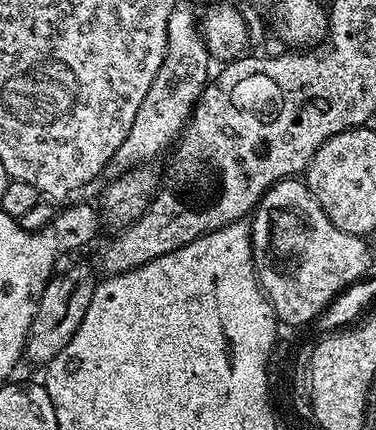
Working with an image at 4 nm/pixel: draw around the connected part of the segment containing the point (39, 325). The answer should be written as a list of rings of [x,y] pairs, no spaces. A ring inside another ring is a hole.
[[[71,268],[63,273],[60,271],[47,281],[45,290],[39,296],[37,314],[29,326],[29,334],[23,347],[26,363],[40,366],[51,364],[53,358],[57,358],[57,354],[61,354],[61,350],[69,346],[69,338],[77,334],[77,326],[81,326],[81,318],[85,318],[85,310],[89,310],[89,302],[97,283],[92,269],[87,268]]]

